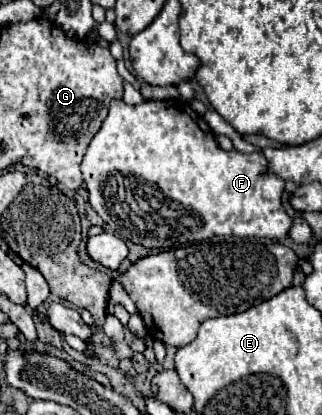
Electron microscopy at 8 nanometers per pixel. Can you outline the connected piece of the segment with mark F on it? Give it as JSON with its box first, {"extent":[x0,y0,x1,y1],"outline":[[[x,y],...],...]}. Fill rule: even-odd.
{"extent":[82,100,292,250],"outline":[[[112,100],[110,102],[110,112],[108,118],[104,120],[102,128],[98,130],[98,134],[92,138],[88,152],[82,160],[82,176],[84,176],[84,186],[88,190],[88,202],[90,206],[96,210],[96,214],[124,240],[132,240],[134,244],[142,244],[146,248],[160,248],[160,250],[170,250],[170,248],[178,248],[178,246],[188,246],[196,240],[204,240],[204,238],[212,238],[212,236],[240,236],[240,238],[252,238],[252,236],[260,236],[260,238],[272,238],[272,240],[280,240],[290,232],[292,226],[292,216],[286,214],[284,206],[282,206],[282,184],[278,182],[276,174],[270,174],[266,168],[266,158],[262,152],[252,152],[252,154],[242,154],[236,150],[222,150],[216,144],[214,132],[210,130],[210,126],[206,124],[206,120],[194,112],[190,108],[190,104],[186,100],[162,100],[162,102],[154,102],[154,100],[144,100],[140,104],[128,106],[124,100]]]}

